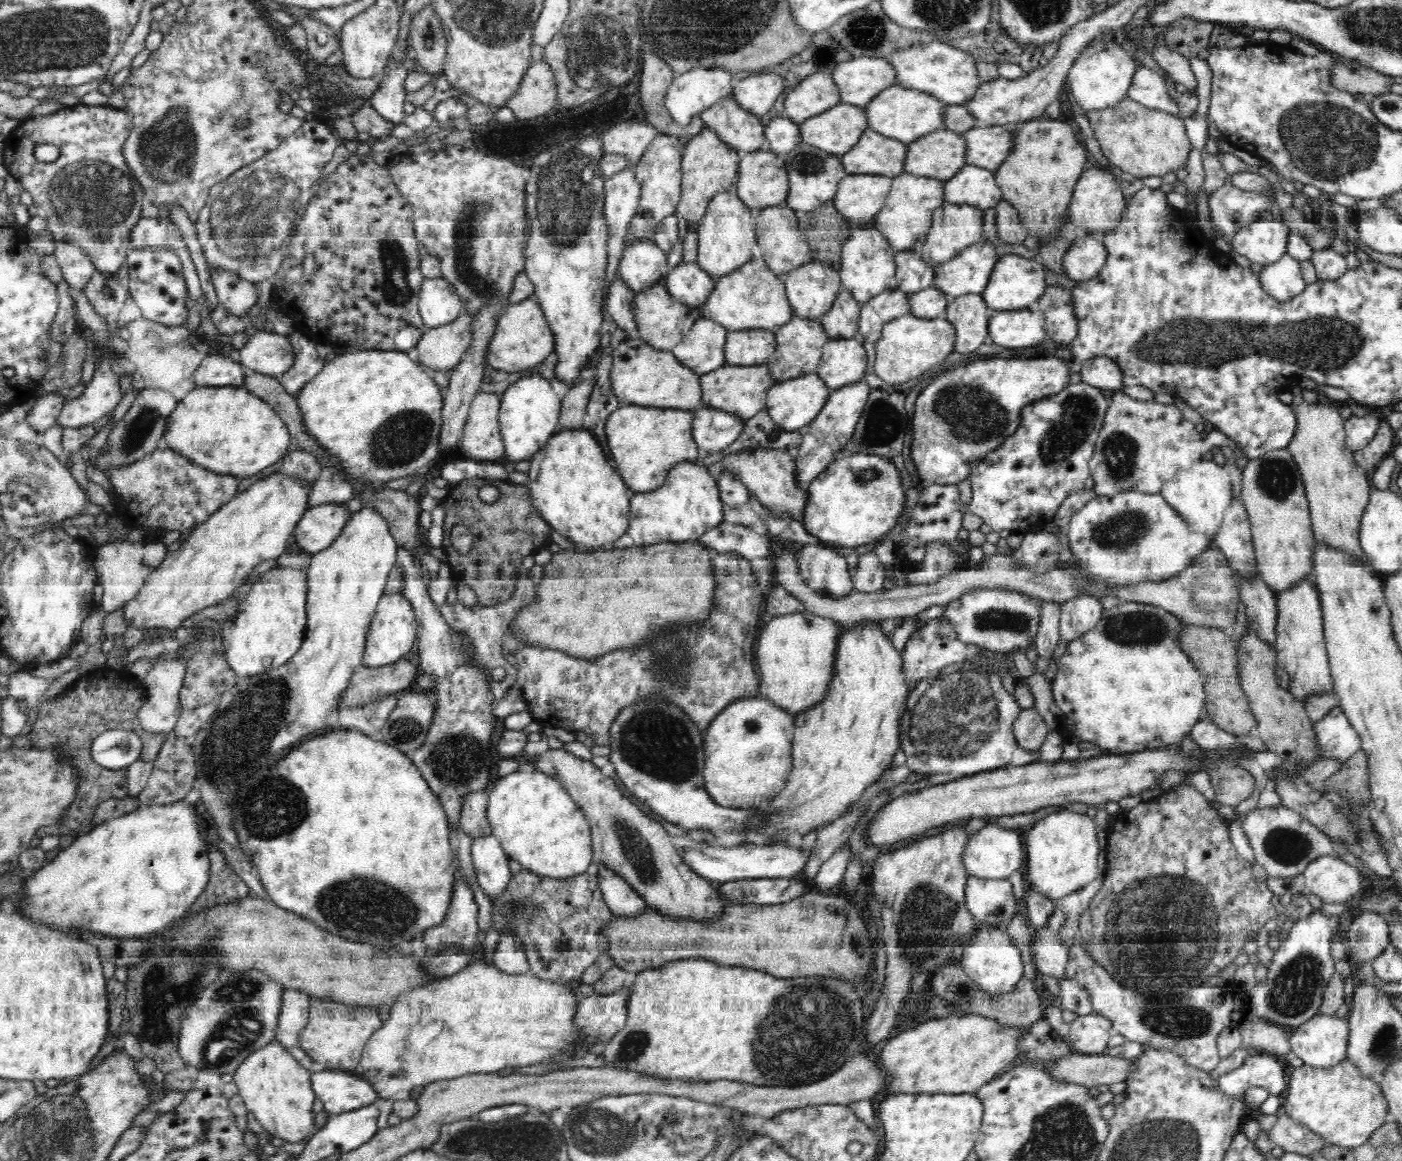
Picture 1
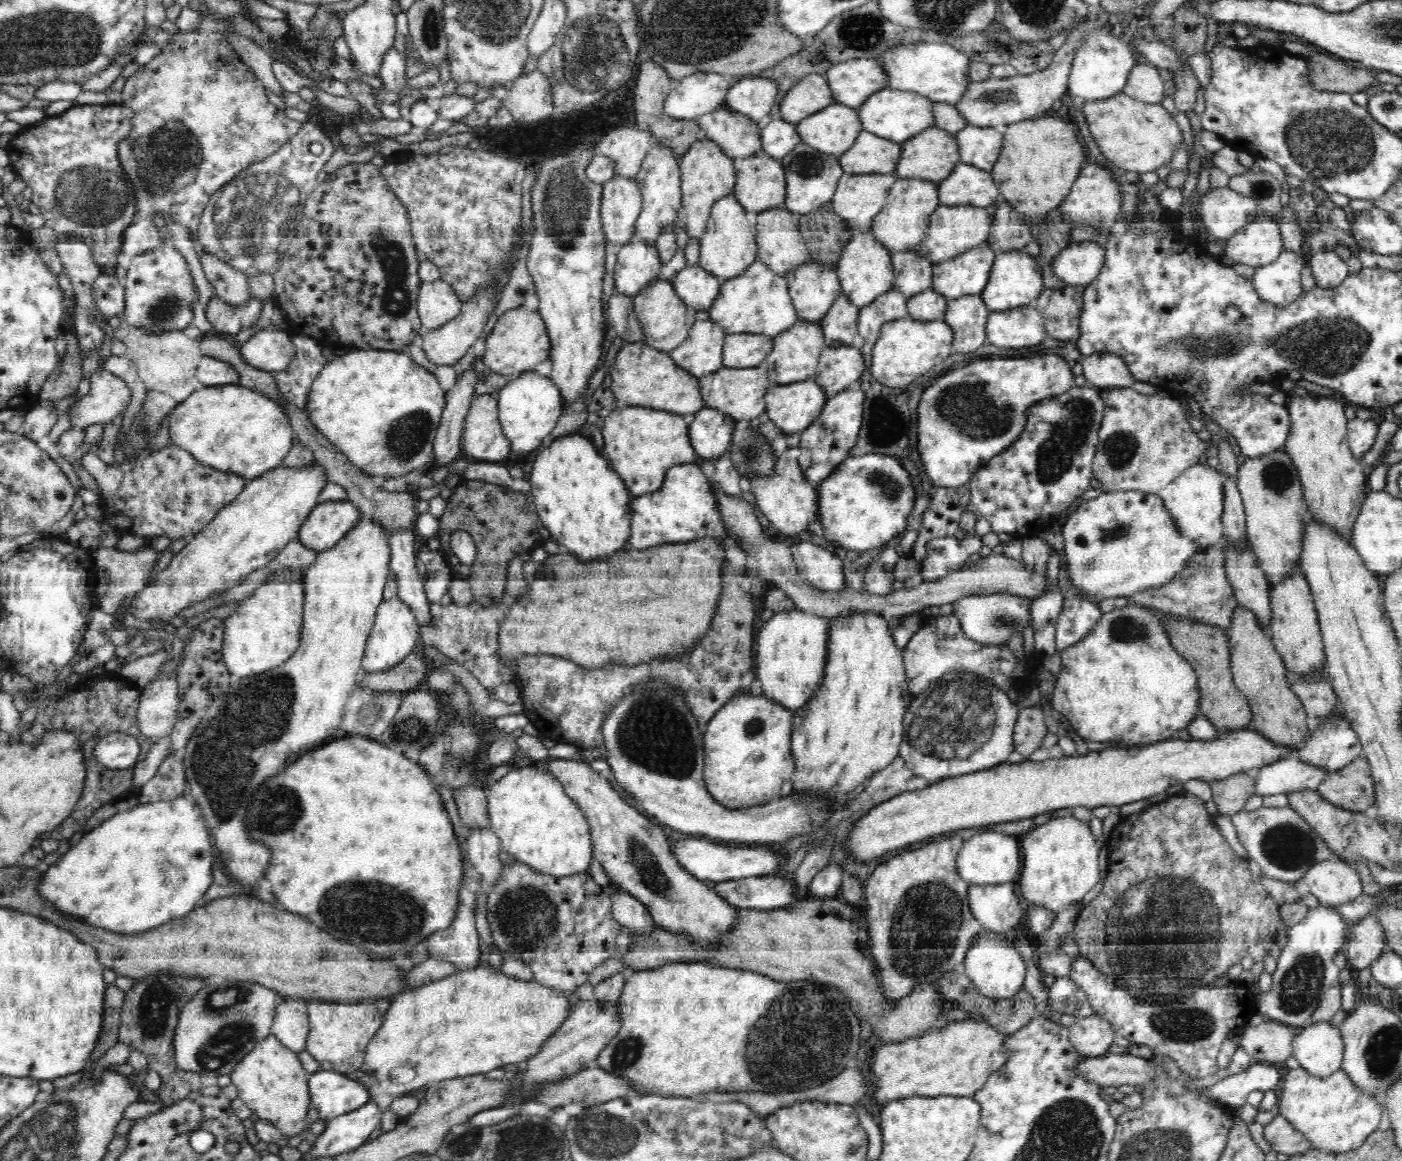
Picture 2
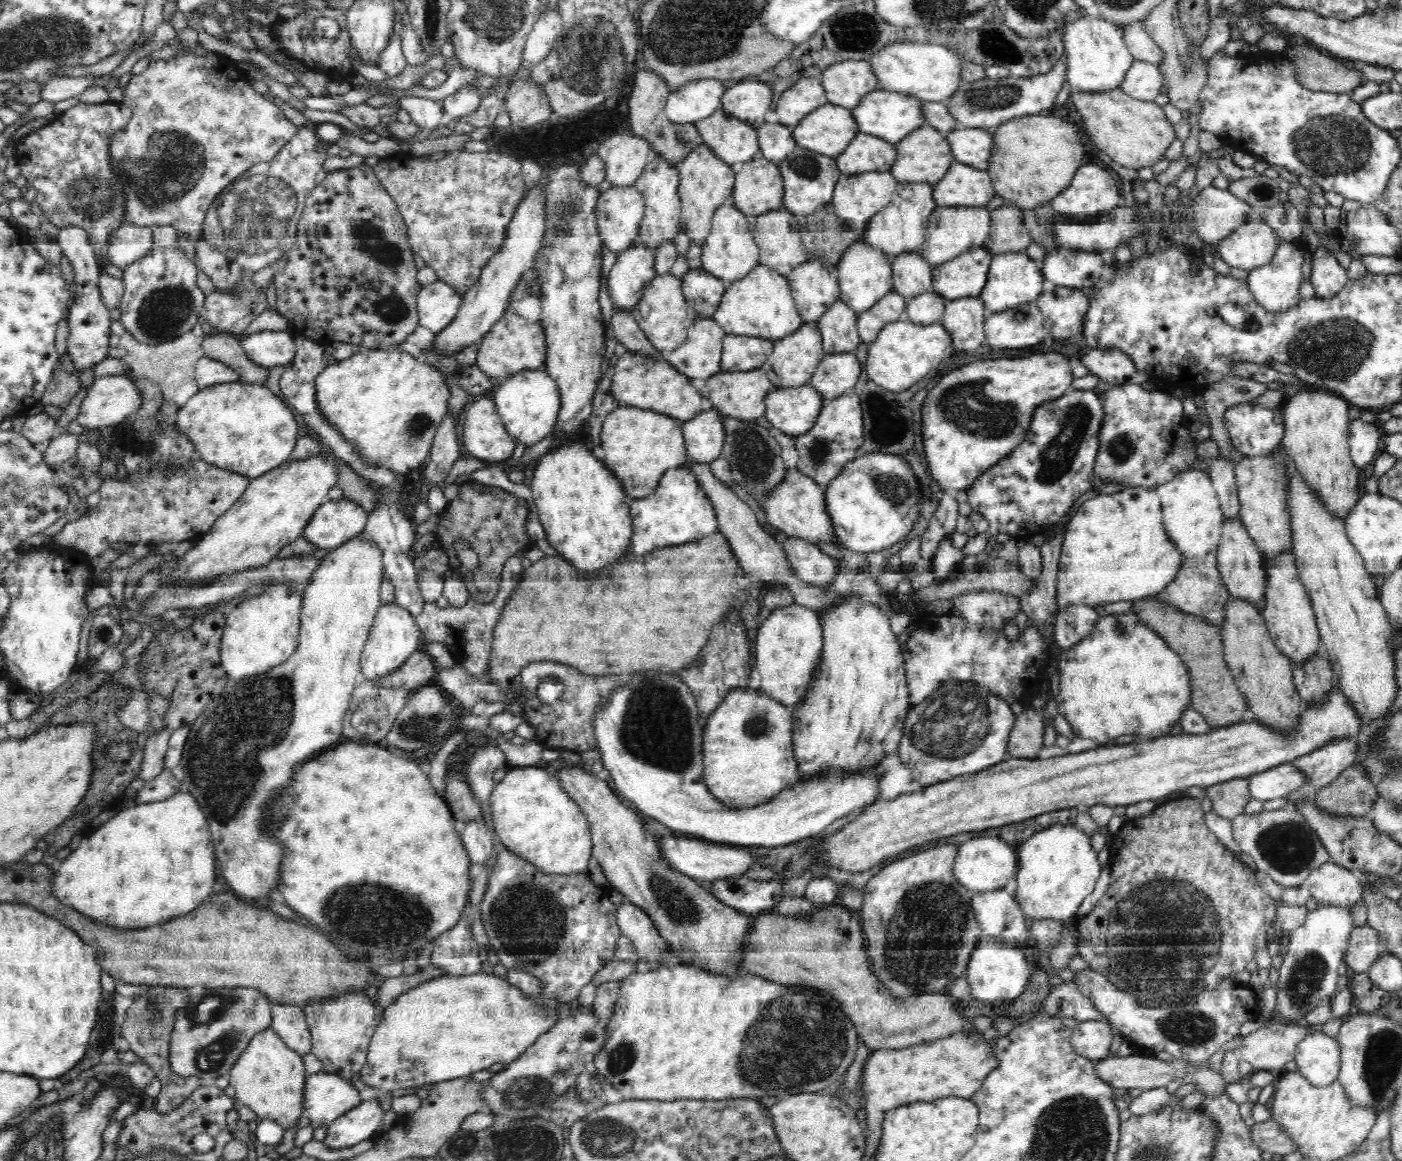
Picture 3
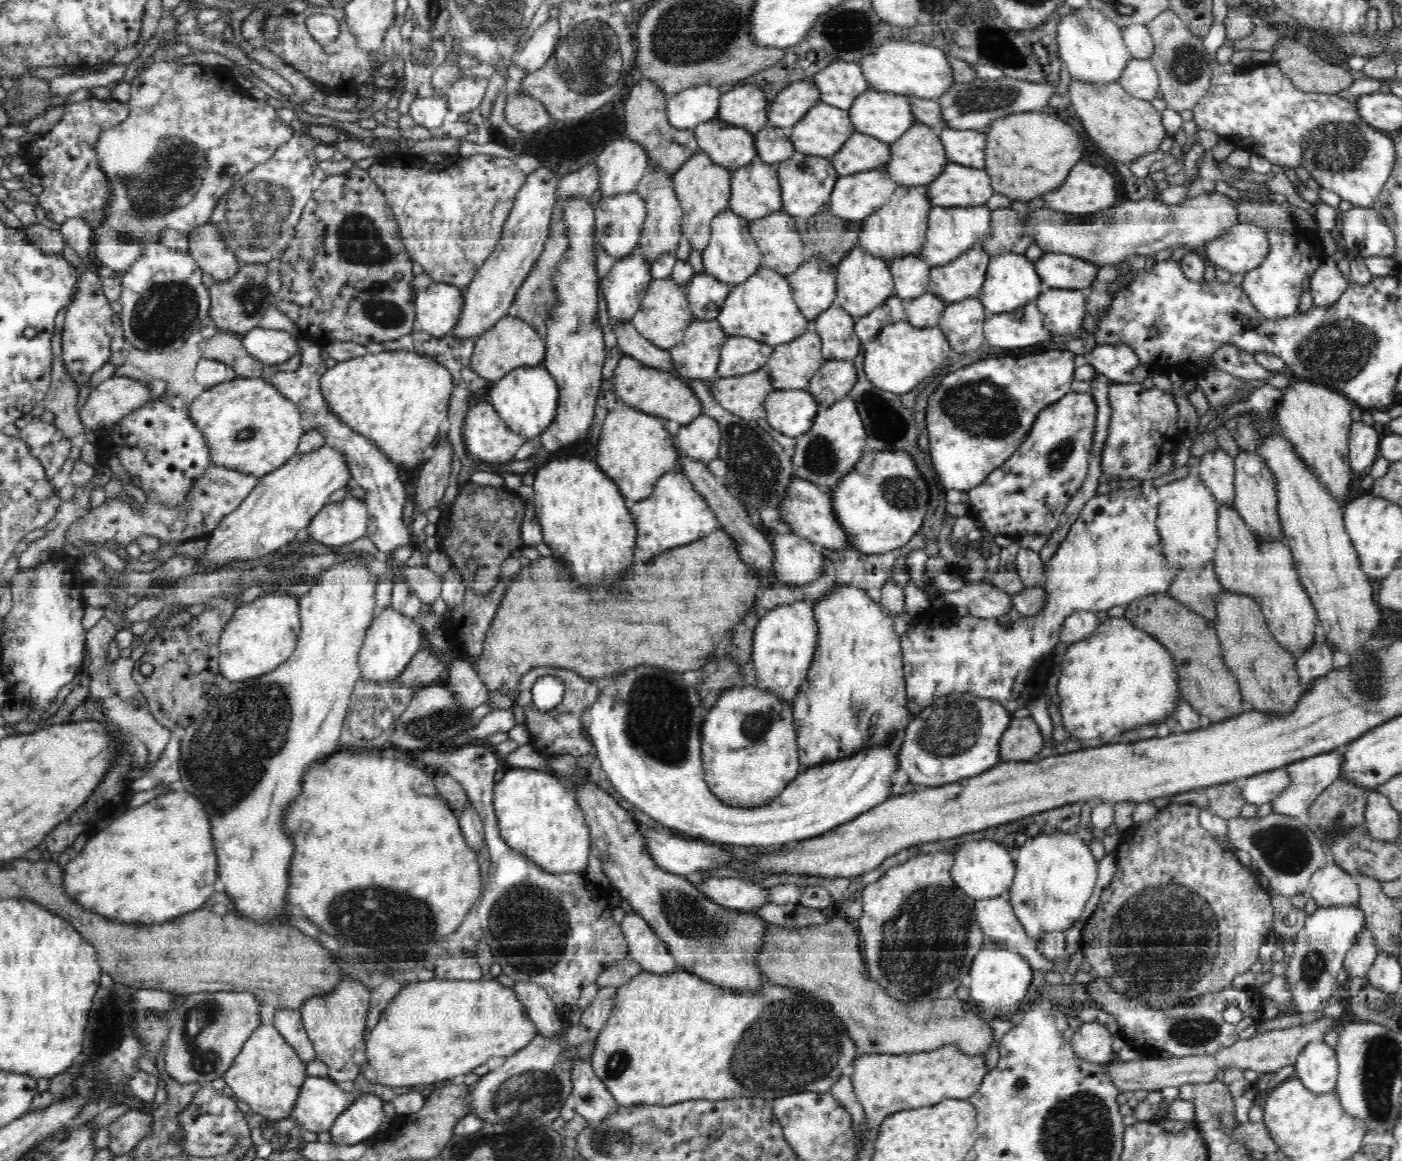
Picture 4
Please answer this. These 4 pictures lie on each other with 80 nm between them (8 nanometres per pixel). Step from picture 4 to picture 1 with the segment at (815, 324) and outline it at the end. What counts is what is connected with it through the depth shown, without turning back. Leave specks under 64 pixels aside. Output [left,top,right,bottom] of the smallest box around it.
[821,291,861,340]

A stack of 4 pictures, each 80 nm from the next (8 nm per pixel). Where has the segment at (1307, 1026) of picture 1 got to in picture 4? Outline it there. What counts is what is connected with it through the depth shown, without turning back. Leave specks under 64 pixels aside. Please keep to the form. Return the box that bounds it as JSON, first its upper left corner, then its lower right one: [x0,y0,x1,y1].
[1294,1041,1339,1094]

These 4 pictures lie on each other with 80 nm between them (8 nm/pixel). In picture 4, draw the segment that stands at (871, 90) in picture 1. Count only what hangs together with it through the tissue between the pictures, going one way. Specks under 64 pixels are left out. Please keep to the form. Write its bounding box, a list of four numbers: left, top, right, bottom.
[814,61,871,110]

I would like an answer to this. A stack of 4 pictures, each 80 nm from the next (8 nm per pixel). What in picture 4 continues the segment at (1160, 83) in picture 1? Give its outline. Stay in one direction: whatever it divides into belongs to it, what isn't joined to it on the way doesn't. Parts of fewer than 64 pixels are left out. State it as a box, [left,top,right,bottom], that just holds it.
[1118,57,1159,101]

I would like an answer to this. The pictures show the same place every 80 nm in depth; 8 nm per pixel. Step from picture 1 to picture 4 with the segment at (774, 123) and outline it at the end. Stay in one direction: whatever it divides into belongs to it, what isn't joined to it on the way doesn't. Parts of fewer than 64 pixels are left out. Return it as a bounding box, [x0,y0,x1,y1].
[755,125,795,163]

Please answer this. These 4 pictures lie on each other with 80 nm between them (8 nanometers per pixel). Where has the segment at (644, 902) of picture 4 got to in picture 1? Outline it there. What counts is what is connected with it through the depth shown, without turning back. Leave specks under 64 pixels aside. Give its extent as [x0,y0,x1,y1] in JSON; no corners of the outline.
[536,749,726,922]

